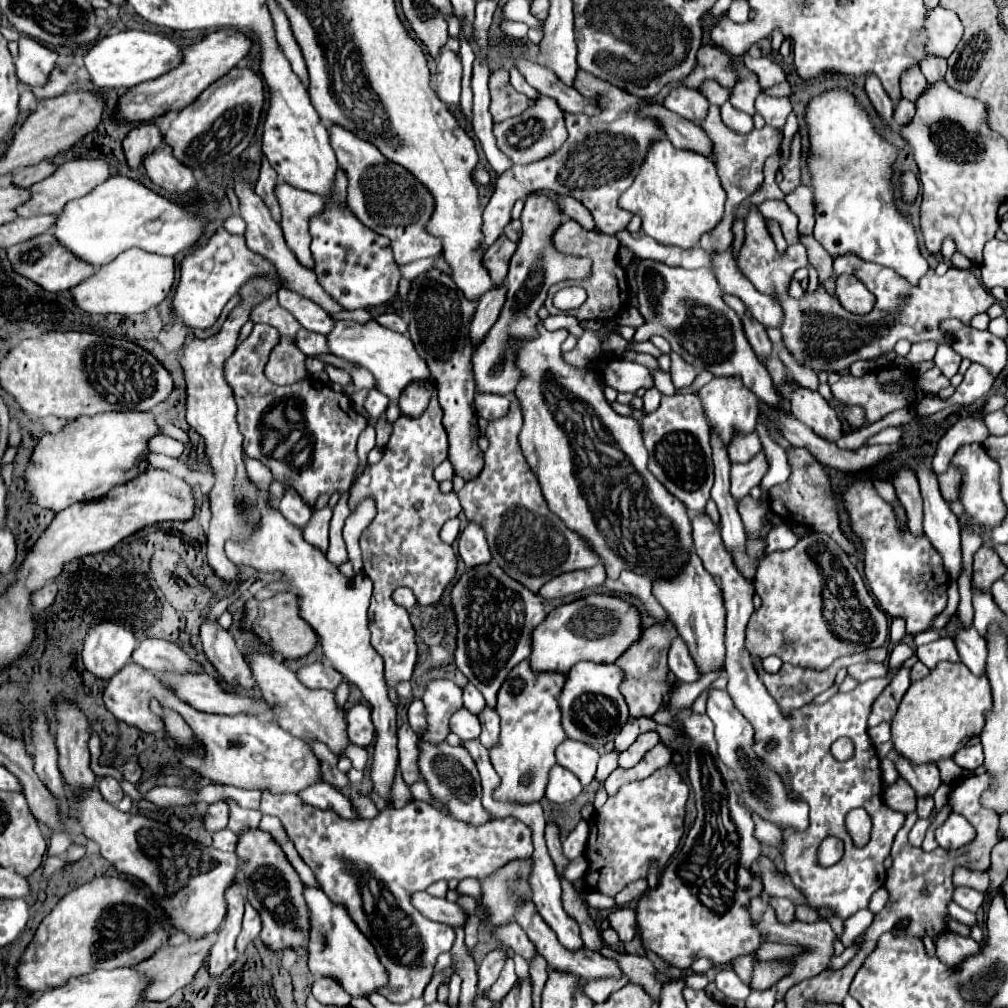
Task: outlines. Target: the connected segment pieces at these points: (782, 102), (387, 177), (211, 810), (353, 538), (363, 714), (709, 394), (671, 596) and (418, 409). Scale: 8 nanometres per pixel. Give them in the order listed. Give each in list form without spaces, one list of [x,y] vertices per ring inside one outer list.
[[[760,92],[758,100],[756,100],[756,112],[764,116],[766,124],[770,124],[774,128],[782,128],[788,114],[792,112],[792,104],[788,98],[770,98]]]
[[[340,126],[330,128],[330,142],[340,168],[348,174],[348,206],[362,224],[390,238],[396,262],[404,266],[440,254],[442,244],[438,238],[426,234],[426,222],[432,218],[434,210],[434,196],[430,190],[426,190],[426,186],[422,186],[422,182],[418,182],[404,166],[388,162],[374,144],[360,140]]]
[[[226,802],[210,804],[206,814],[202,816],[202,822],[204,822],[204,828],[208,832],[216,832],[216,830],[226,828],[226,824],[228,824],[228,804]]]
[[[366,500],[346,518],[346,524],[344,524],[344,540],[348,548],[348,558],[354,566],[354,574],[362,572],[362,556],[360,556],[358,538],[372,518],[374,518],[374,502]]]
[[[354,704],[352,708],[344,710],[346,720],[346,734],[358,746],[368,746],[374,738],[374,726],[370,720],[370,706]]]
[[[712,378],[698,396],[710,424],[710,434],[722,438],[722,444],[728,446],[734,434],[750,434],[750,430],[754,430],[758,418],[758,398],[746,390],[738,378]]]
[[[690,550],[690,558],[682,572],[674,578],[658,578],[652,584],[654,598],[662,604],[662,608],[670,614],[670,620],[678,628],[682,640],[688,644],[690,656],[698,664],[700,672],[706,674],[714,668],[720,668],[724,662],[724,606],[722,606],[722,592],[714,578],[702,566],[702,560],[694,550]]]
[[[430,380],[430,382],[410,382],[410,386],[406,386],[406,390],[402,392],[402,396],[398,400],[400,412],[406,414],[406,416],[420,416],[426,410],[434,388],[436,388],[434,380]]]

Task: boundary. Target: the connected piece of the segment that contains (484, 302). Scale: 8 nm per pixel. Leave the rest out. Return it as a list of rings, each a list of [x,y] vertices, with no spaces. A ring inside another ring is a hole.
[[[506,286],[492,288],[480,296],[480,304],[478,304],[474,320],[470,324],[470,338],[474,344],[478,344],[486,336],[490,326],[496,322],[500,308],[504,304],[504,298],[506,298]]]

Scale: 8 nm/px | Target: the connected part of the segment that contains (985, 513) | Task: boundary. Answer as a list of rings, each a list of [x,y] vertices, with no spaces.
[[[968,444],[958,448],[958,452],[952,458],[954,466],[960,466],[966,470],[964,474],[964,484],[962,484],[962,506],[966,510],[966,514],[978,524],[978,526],[986,526],[986,528],[994,528],[1002,522],[1002,518],[1006,516],[1006,506],[1002,502],[1000,496],[1000,482],[998,482],[998,464],[984,452],[982,444]]]

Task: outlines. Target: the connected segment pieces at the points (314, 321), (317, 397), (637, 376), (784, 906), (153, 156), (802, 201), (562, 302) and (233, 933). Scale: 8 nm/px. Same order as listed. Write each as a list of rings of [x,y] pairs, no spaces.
[[[278,290],[278,302],[282,308],[288,308],[290,314],[294,314],[306,330],[328,334],[334,326],[332,318],[322,310],[322,306],[314,306],[314,302],[302,298],[300,294],[294,294],[292,290]]]
[[[256,324],[252,334],[240,342],[226,360],[224,378],[234,390],[238,404],[238,426],[244,436],[244,452],[268,466],[278,482],[286,482],[314,508],[322,494],[344,494],[352,486],[358,470],[356,440],[366,428],[366,420],[352,408],[346,394],[308,378],[292,386],[276,386],[266,380],[264,366],[270,350],[278,342],[278,330]]]
[[[614,356],[602,358],[602,376],[608,386],[618,392],[636,392],[638,388],[652,388],[652,376],[646,366],[636,362],[618,362]]]
[[[772,898],[770,904],[776,910],[778,922],[782,922],[782,924],[792,924],[794,922],[794,904],[788,898]]]
[[[166,144],[146,154],[146,158],[142,158],[142,166],[150,180],[156,186],[162,186],[166,192],[188,192],[196,184],[192,170],[182,166]]]
[[[798,186],[784,200],[800,218],[800,232],[812,234],[814,232],[814,192],[808,186]]]
[[[574,286],[558,291],[553,298],[553,304],[560,310],[570,310],[580,307],[586,298],[585,290]]]
[[[234,884],[228,888],[226,892],[226,902],[228,902],[228,914],[224,924],[218,930],[218,938],[210,950],[210,958],[208,958],[208,974],[212,978],[218,978],[218,974],[222,976],[224,970],[228,970],[232,966],[232,962],[236,962],[236,938],[240,934],[240,924],[242,924],[242,914],[244,914],[244,896],[240,892],[240,884]]]

